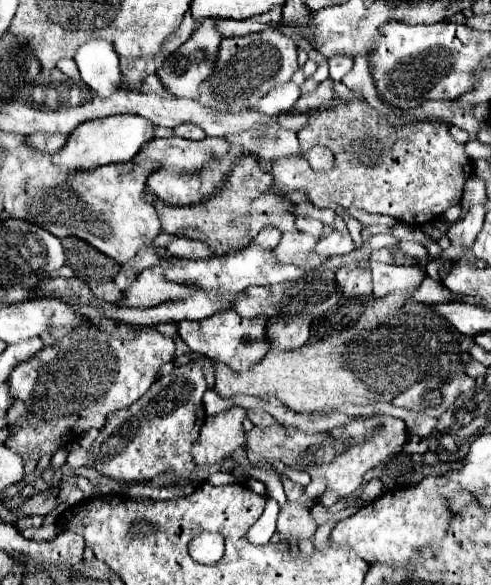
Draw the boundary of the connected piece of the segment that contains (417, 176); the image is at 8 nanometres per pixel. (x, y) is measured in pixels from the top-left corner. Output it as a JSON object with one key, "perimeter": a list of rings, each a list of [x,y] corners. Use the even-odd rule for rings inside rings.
{"perimeter":[[[343,101],[331,109],[325,109],[313,115],[305,129],[299,131],[301,153],[277,159],[273,163],[271,175],[273,185],[271,191],[277,195],[287,195],[287,191],[299,191],[307,195],[307,201],[315,207],[331,207],[339,205],[343,209],[357,207],[375,215],[389,215],[401,223],[421,227],[439,219],[449,207],[461,203],[463,185],[473,171],[473,161],[465,153],[463,145],[453,139],[449,133],[449,125],[441,121],[421,121],[415,125],[407,125],[405,131],[399,125],[391,125],[387,115],[373,109],[367,101]],[[315,147],[315,156],[306,154]]]}

